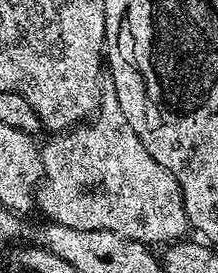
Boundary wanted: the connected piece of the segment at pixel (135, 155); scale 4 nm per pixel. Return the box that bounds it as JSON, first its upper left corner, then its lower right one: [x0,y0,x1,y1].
[36,89,190,245]

